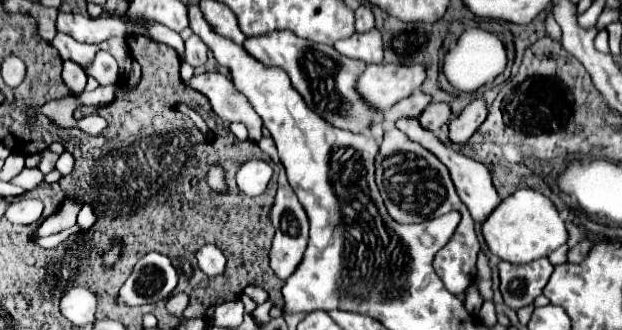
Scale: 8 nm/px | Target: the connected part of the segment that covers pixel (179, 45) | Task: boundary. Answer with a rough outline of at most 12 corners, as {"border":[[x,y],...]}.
{"border":[[148,24],[156,42],[172,46],[182,56],[184,40],[162,24]]}

